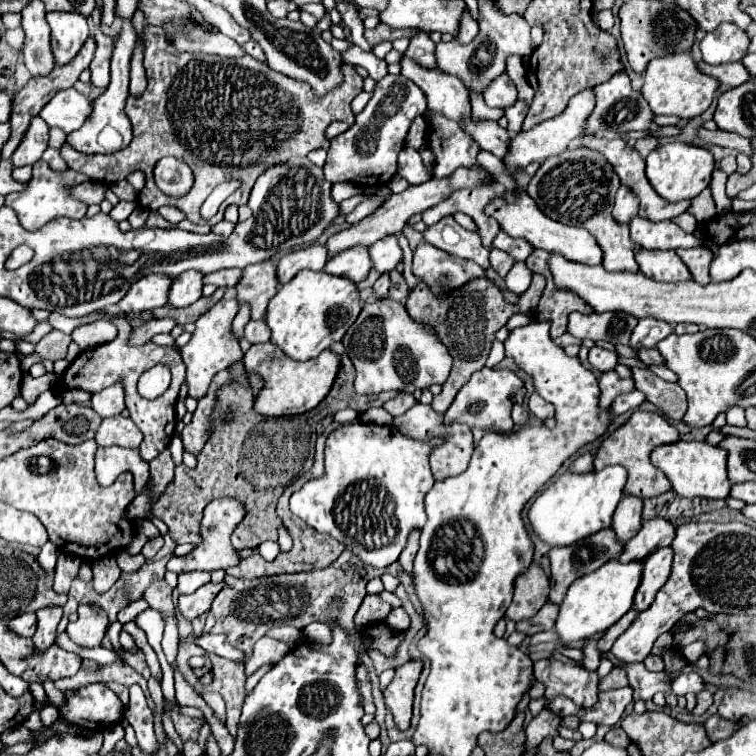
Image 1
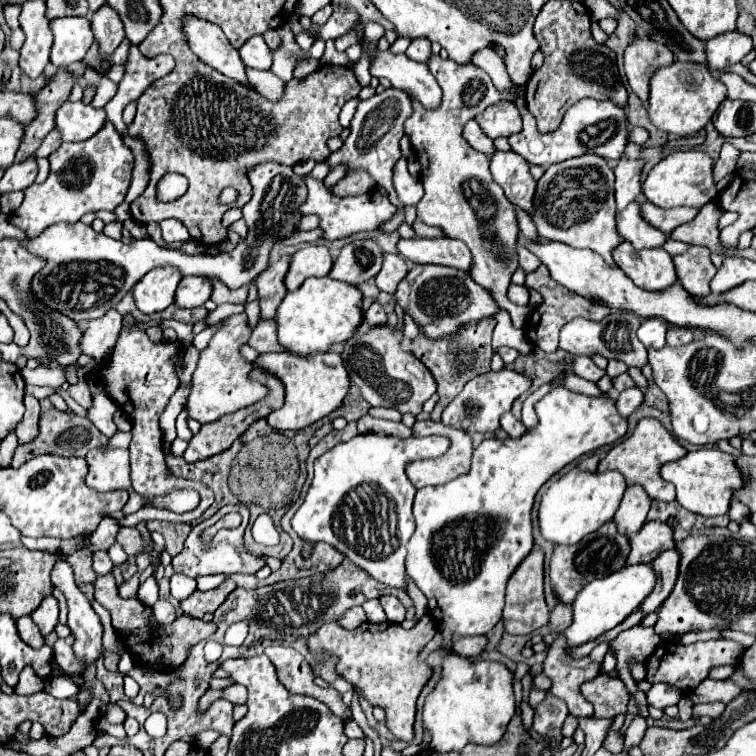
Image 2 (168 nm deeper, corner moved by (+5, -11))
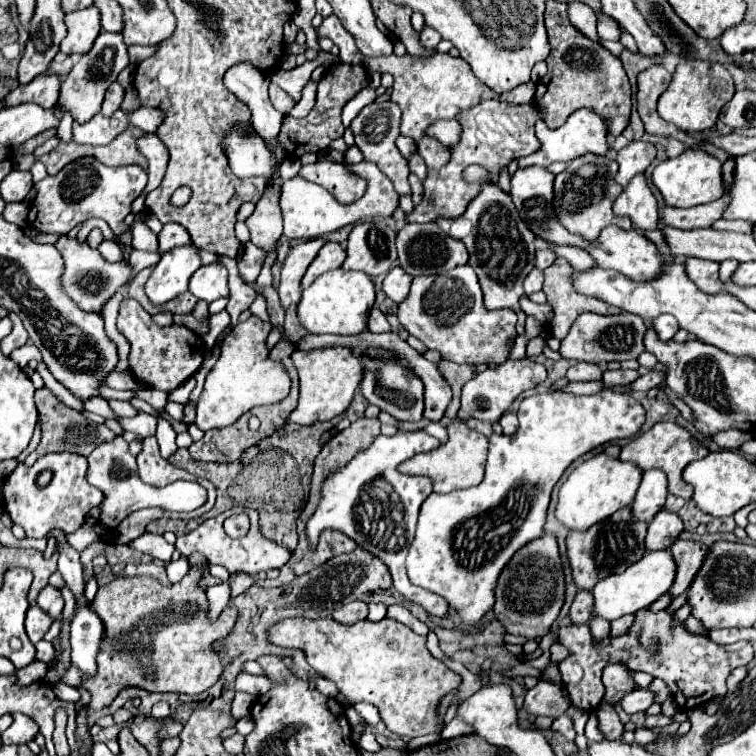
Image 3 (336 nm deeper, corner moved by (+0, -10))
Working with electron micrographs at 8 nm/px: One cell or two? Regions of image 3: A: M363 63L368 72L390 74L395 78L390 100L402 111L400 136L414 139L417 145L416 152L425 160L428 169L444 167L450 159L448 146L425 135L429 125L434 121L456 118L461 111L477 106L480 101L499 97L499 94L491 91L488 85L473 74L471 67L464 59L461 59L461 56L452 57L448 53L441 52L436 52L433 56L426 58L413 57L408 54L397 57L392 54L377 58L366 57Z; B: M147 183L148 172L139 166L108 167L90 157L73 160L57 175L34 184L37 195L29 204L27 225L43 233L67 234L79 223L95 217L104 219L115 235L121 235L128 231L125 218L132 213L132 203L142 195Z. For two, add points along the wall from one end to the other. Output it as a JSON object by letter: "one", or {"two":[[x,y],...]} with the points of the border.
{"A":"one","B":"one"}

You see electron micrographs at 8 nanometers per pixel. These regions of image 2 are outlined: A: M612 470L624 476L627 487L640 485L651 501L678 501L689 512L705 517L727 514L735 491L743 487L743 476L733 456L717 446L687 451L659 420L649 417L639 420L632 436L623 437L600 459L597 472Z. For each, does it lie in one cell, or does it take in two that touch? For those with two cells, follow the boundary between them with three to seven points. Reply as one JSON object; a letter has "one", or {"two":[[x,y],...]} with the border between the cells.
{"A":{"two":[[687,452],[678,459],[667,461],[659,469],[661,477],[674,487],[675,500]]}}

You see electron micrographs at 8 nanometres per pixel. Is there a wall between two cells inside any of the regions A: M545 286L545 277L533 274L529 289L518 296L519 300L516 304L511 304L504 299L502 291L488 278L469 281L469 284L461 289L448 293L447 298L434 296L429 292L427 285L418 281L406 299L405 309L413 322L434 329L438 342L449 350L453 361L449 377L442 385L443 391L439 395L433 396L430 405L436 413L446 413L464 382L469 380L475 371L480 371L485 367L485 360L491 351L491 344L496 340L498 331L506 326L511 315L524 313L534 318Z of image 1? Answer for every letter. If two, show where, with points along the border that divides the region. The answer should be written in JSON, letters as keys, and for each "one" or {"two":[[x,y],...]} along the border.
{"A":"one"}

